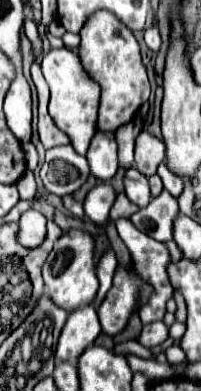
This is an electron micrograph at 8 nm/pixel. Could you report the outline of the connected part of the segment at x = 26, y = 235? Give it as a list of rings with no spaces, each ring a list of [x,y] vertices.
[[[33,208],[21,214],[21,218],[19,218],[19,230],[17,230],[17,242],[23,248],[35,248],[35,246],[43,244],[45,234],[47,234],[43,218],[45,216],[41,212],[33,210]]]

